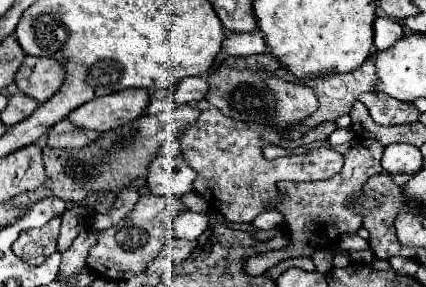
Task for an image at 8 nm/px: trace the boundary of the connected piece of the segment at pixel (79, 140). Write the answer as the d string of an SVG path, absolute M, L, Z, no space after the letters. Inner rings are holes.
M62 119L62 123L56 123L48 131L46 145L50 145L50 147L64 147L64 149L84 147L84 145L90 145L90 141L94 141L98 135L100 133L96 133L96 131L86 131L86 129L74 127L68 119Z

